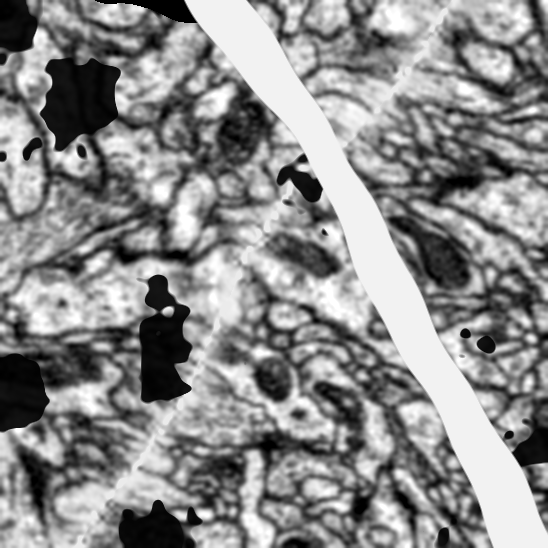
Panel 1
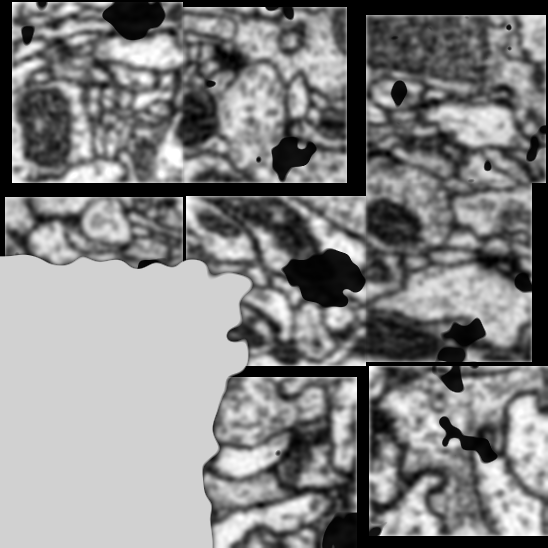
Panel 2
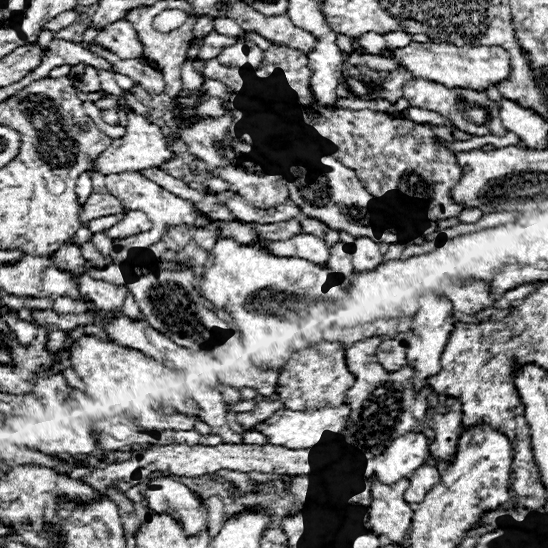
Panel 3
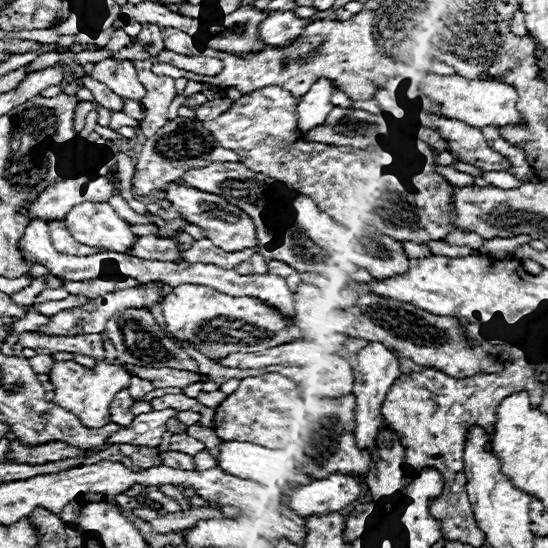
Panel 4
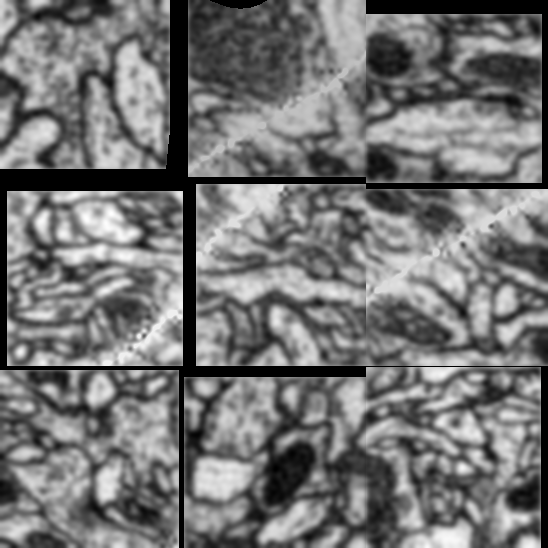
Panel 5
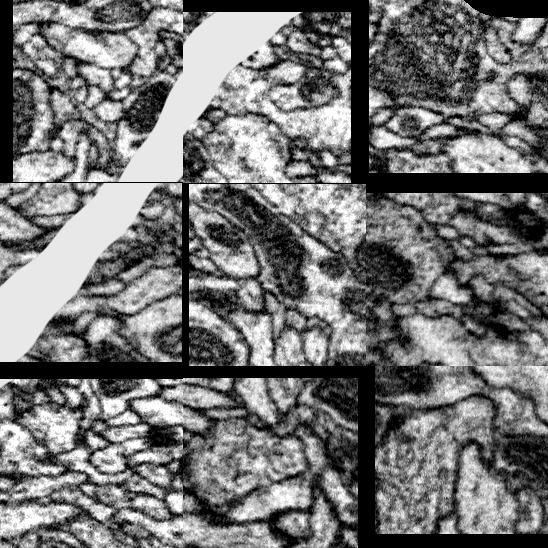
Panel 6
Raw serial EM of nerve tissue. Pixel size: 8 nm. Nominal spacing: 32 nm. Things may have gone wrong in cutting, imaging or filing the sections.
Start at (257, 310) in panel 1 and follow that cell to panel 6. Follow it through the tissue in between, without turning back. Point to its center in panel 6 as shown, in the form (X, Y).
(284, 384)

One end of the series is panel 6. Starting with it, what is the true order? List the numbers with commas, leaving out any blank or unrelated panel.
6, 2, 4, 5, 3, 1

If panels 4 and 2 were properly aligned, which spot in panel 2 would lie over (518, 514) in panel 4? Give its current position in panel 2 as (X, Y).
(532, 515)

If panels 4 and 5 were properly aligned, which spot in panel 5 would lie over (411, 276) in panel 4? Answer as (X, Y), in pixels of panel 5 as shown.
(397, 120)

